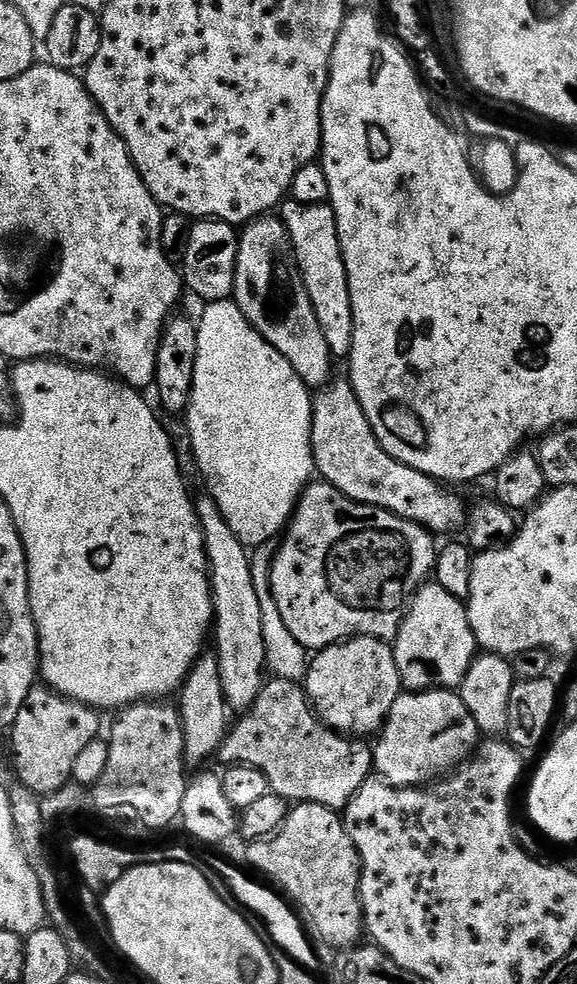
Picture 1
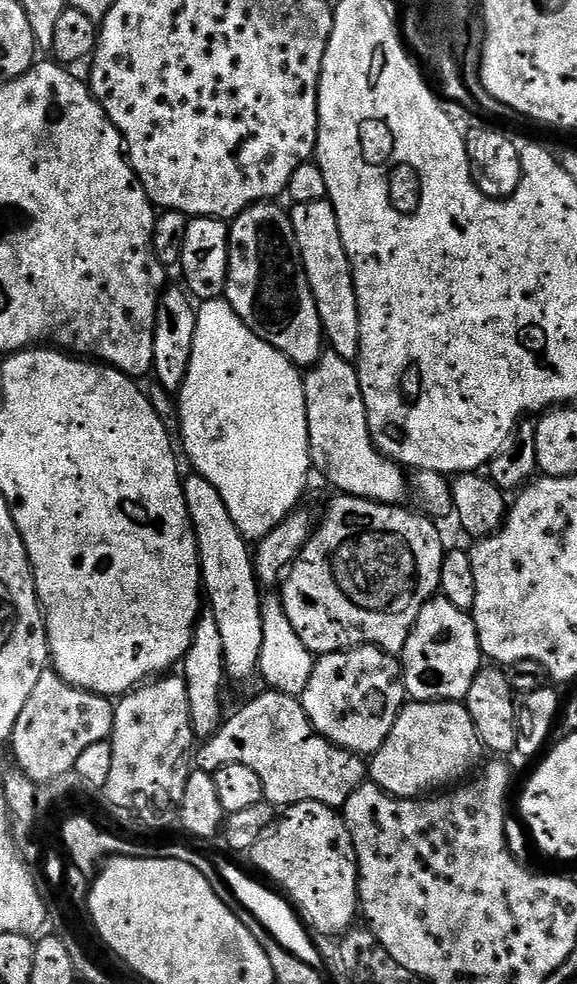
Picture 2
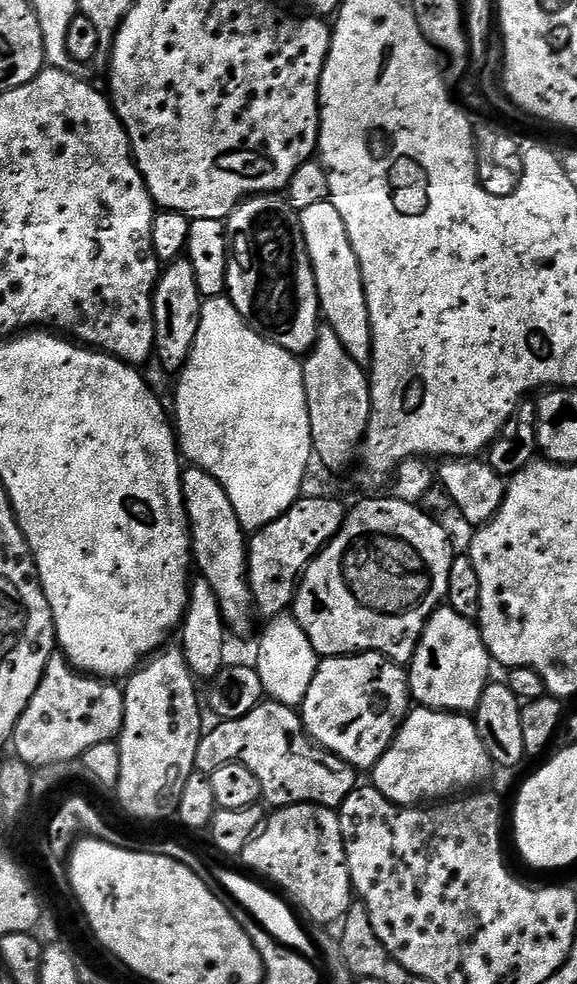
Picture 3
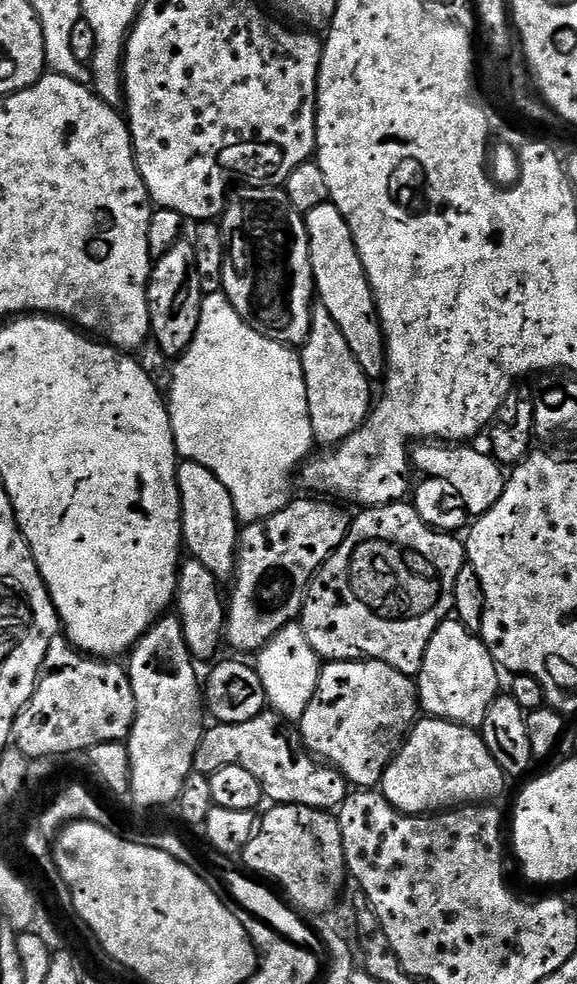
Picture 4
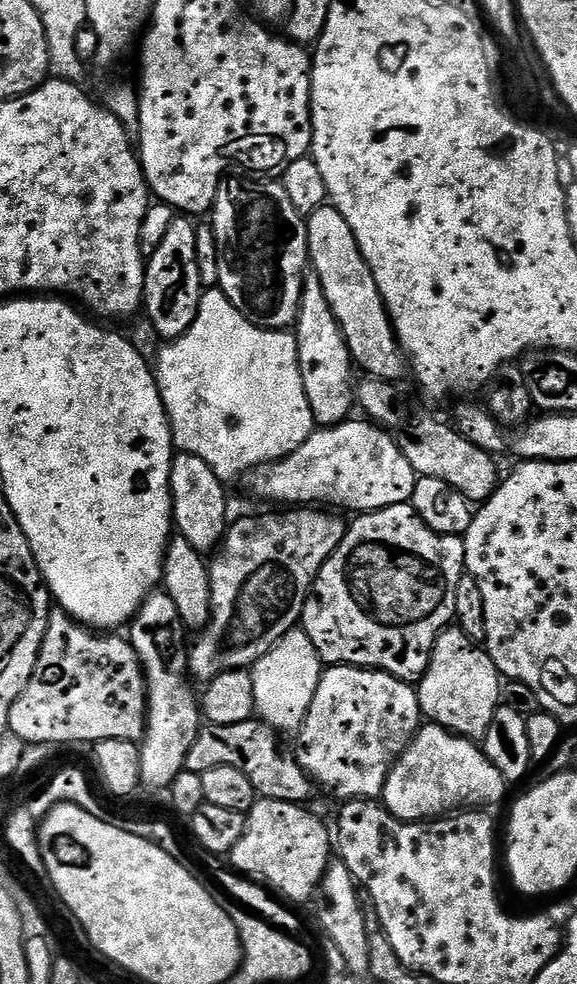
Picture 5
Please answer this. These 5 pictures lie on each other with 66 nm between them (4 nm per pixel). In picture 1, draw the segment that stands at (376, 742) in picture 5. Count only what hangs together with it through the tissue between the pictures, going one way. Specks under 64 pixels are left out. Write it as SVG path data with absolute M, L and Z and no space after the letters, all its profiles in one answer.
M353 636L311 657L306 677L308 699L329 728L353 738L375 737L383 728L402 685L393 645L369 636Z

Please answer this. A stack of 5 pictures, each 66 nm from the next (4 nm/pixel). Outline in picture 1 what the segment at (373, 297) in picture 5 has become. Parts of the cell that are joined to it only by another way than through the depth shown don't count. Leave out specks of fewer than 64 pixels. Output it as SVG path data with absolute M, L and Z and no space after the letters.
M288 198L283 201L278 215L284 221L284 229L288 231L296 266L300 269L301 276L304 277L304 285L310 294L310 302L314 306L314 314L318 314L322 334L326 334L326 342L330 346L333 357L347 358L354 338L354 314L350 302L346 266L342 262L342 250L338 242L338 226L334 210L328 204L300 204L298 201Z

